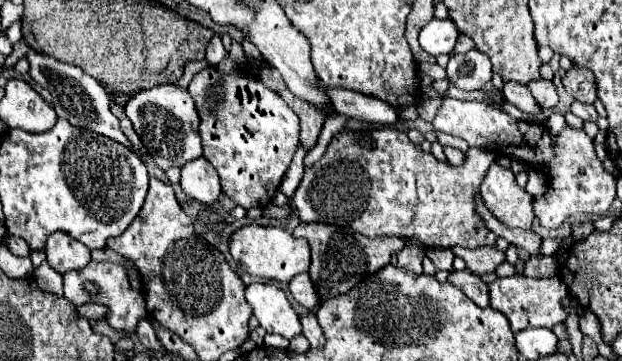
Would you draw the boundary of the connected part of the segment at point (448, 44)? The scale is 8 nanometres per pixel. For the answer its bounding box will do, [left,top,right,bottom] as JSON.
[420,19,460,57]

